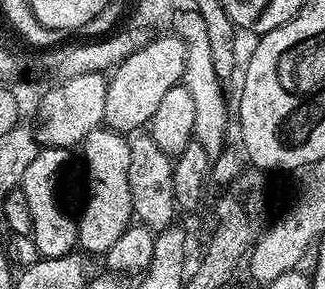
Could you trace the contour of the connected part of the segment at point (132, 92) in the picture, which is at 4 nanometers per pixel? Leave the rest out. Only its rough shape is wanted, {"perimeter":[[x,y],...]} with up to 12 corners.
{"perimeter":[[152,36],[115,66],[103,125],[134,134],[180,84],[186,44]]}

